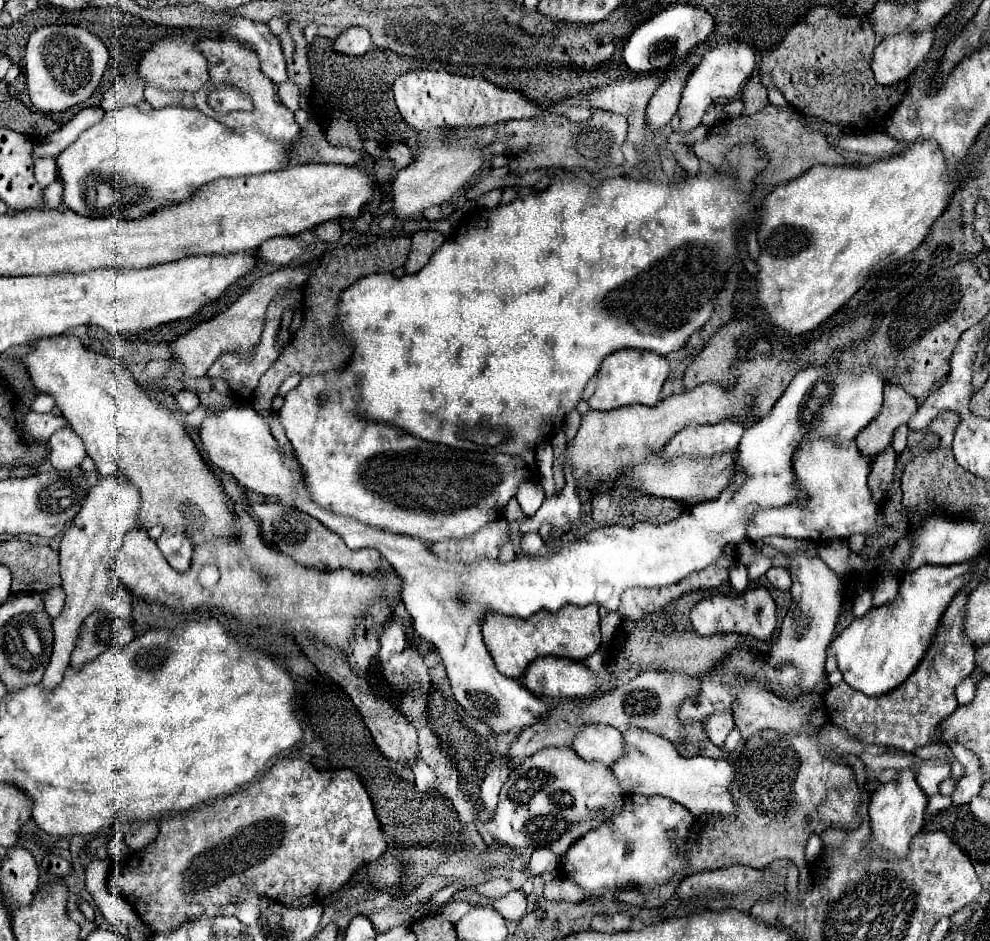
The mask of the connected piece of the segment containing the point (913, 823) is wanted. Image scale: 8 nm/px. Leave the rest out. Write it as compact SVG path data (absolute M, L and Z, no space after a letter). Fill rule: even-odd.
M900 770L898 776L888 782L880 784L872 796L870 796L870 830L872 830L872 852L904 858L908 854L908 844L922 830L924 814L928 806L926 794L920 790L920 786L914 782L914 770Z

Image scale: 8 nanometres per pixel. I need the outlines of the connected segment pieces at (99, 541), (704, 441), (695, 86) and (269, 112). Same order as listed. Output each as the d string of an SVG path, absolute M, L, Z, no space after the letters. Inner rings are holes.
M102 476L96 486L90 488L84 508L78 512L76 520L64 532L60 542L60 566L62 566L62 588L66 592L66 604L62 614L54 620L54 644L52 658L44 672L40 686L52 692L64 678L66 668L70 666L70 654L76 646L76 638L82 622L98 612L106 610L122 620L130 620L130 594L122 586L114 570L114 558L122 548L122 538L128 530L134 528L136 516L140 512L140 490L116 476Z
M722 420L712 426L690 426L676 434L666 446L664 456L688 454L688 456L714 456L728 450L736 450L742 438L744 426L738 420Z
M726 42L708 50L702 58L702 64L688 78L688 84L684 86L684 92L682 92L682 102L678 108L680 136L690 134L694 128L700 126L700 120L712 102L716 102L718 98L728 98L728 100L736 98L742 90L742 84L750 78L754 66L756 66L756 54L752 46L746 42Z
M234 38L202 40L202 42L198 42L198 48L204 52L204 56L208 60L208 74L210 74L208 84L202 90L192 94L194 106L198 110L202 110L204 114L208 114L211 118L224 124L228 130L234 130L234 132L236 130L242 132L244 128L258 128L260 132L264 132L276 140L292 140L300 134L300 126L294 122L294 114L282 106L282 102L276 98L276 88L274 88L272 80L268 80L268 76L264 76L260 72L260 62L256 60L256 52L252 52L252 48L244 46L242 42L238 42ZM222 84L232 84L232 86L240 88L244 94L248 94L254 104L254 110L232 110L226 114L218 114L216 110L212 110L206 104L206 94Z

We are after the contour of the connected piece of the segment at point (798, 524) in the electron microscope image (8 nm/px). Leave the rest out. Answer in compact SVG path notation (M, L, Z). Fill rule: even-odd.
M820 438L814 442L802 442L800 448L796 448L794 452L792 468L800 490L800 498L804 498L806 504L794 500L792 504L782 508L764 508L754 512L752 518L748 520L748 538L752 542L758 542L772 534L814 542L848 538L852 534L864 536L884 534L884 530L888 528L888 518L880 504L872 500L868 488L872 458L862 456L854 440L848 444L838 442L838 438L836 440Z

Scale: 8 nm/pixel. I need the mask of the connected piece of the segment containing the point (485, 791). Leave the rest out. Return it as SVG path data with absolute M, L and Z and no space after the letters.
M494 756L492 762L488 764L488 774L484 778L484 784L482 784L482 800L484 800L484 806L488 810L496 810L496 804L498 804L498 792L500 788L504 786L506 782L506 776L508 776L508 770L506 770L506 758L504 756Z

